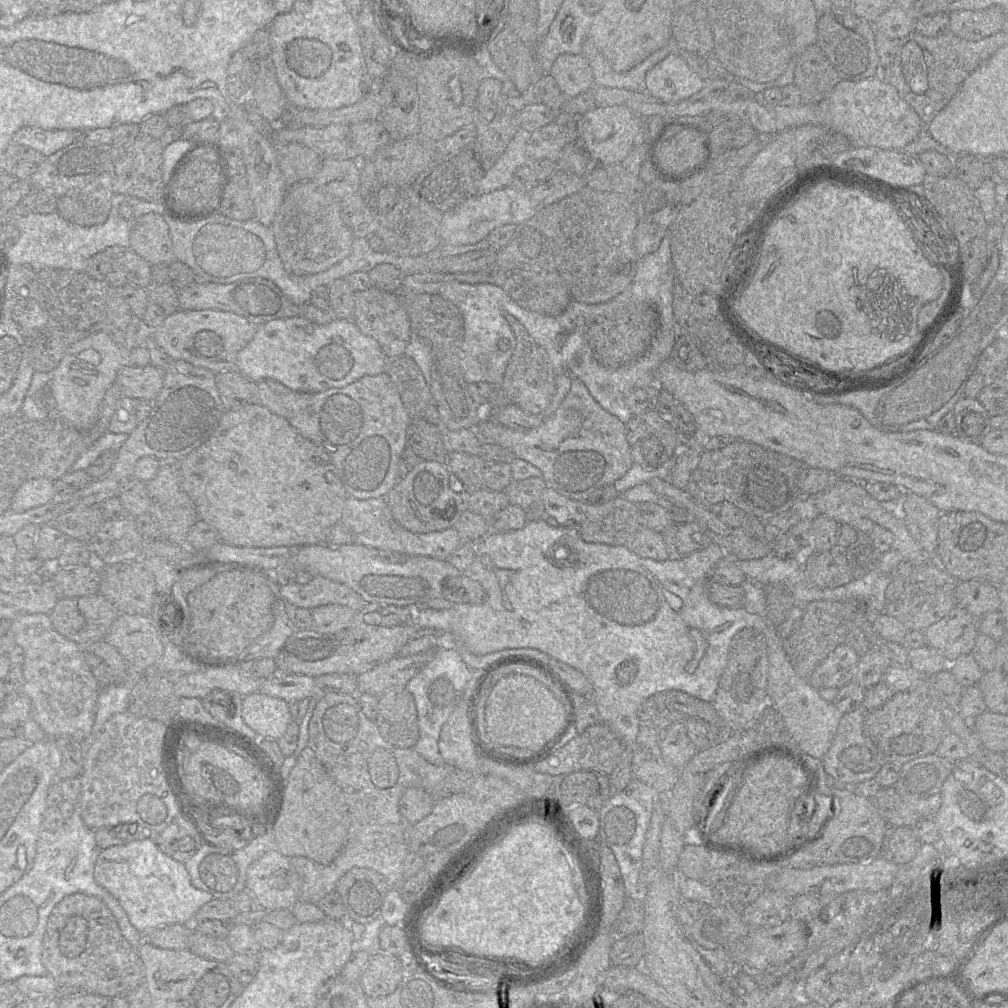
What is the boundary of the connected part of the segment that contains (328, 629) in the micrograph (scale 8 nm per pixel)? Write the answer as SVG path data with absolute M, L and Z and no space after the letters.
M328 604L309 609L312 615L310 630L319 633L336 633L347 628L356 611L340 604Z

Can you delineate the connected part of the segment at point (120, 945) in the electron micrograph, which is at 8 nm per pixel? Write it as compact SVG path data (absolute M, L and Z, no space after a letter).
M82 893L64 897L52 910L46 925L42 943L41 961L58 986L75 988L78 991L113 998L126 996L144 984L144 965L134 949L122 935L115 917L99 898Z

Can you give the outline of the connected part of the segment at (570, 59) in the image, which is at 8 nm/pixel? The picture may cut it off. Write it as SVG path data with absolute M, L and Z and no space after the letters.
M582 54L559 55L549 73L567 98L573 98L595 85L592 69Z

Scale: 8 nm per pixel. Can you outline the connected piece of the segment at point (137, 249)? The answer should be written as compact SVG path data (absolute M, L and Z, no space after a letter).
M147 213L136 219L130 231L129 248L151 265L176 261L169 227L158 213Z

